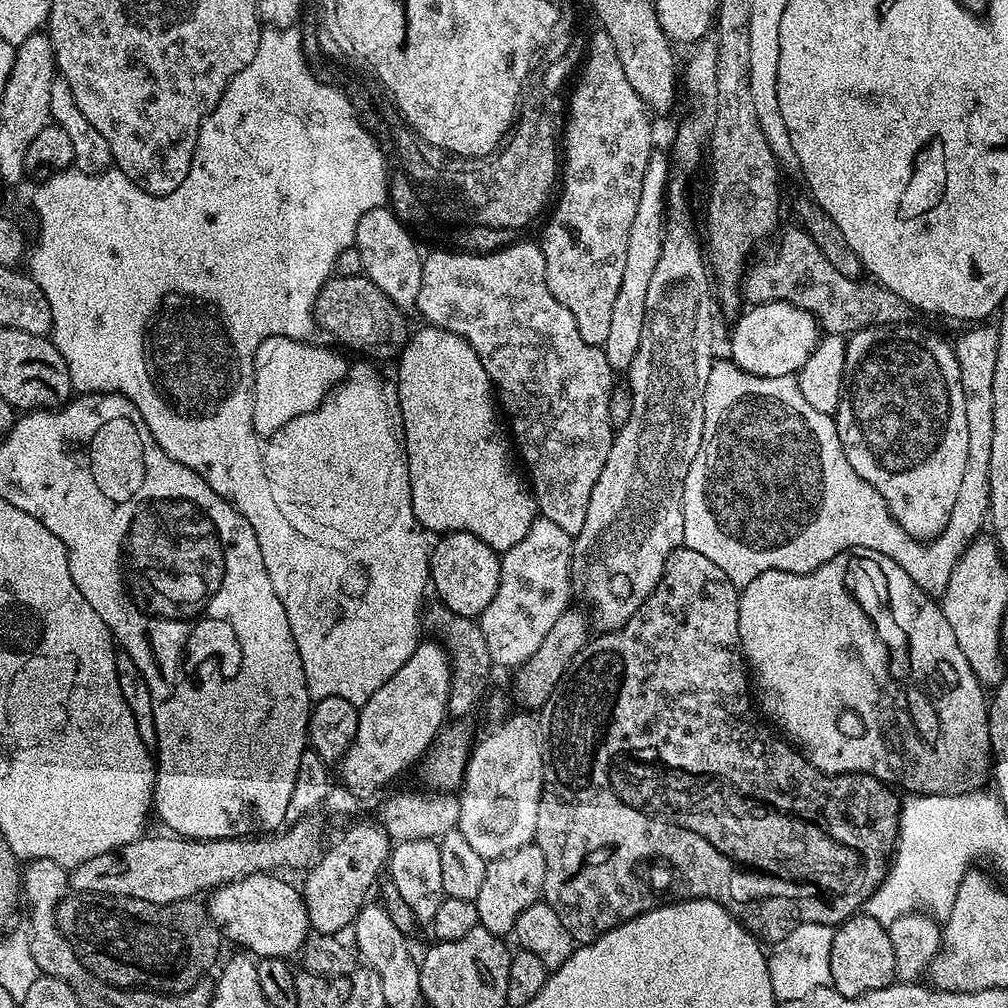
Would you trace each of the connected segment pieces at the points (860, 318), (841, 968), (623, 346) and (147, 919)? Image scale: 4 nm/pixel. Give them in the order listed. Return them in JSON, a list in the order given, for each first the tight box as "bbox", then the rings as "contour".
[{"bbox":[742,227,914,337],"contour":[[[803,227],[788,228],[779,233],[776,249],[765,260],[745,271],[742,296],[749,305],[784,300],[809,312],[817,325],[829,336],[847,337],[863,328],[887,328],[894,324],[907,324],[913,319],[914,309],[894,290],[868,278],[851,280],[846,274],[834,270],[833,264],[814,246]]]},{"bbox":[830,914,897,1000],"contour":[[[857,914],[839,925],[832,934],[830,978],[831,987],[851,1000],[867,992],[890,986],[897,977],[893,943],[890,942],[887,927],[867,914]]]},{"bbox":[602,150,671,372],"contour":[[[660,150],[653,151],[647,163],[645,177],[642,178],[641,193],[637,209],[630,224],[629,241],[626,244],[625,269],[622,270],[622,283],[614,298],[613,313],[610,314],[610,327],[606,342],[602,345],[607,361],[614,372],[624,372],[632,365],[642,338],[645,321],[647,287],[651,275],[658,266],[661,242],[664,240],[664,221],[667,211],[668,181],[671,177],[669,157]]]},{"bbox":[56,892,222,994],"contour":[[[72,892],[56,907],[58,930],[70,942],[74,954],[98,978],[102,978],[115,988],[136,990],[143,986],[165,994],[185,992],[195,984],[201,983],[208,967],[216,960],[222,945],[222,933],[212,921],[212,915],[199,899],[182,902],[155,904],[142,902],[129,896],[103,896],[93,892]]]}]

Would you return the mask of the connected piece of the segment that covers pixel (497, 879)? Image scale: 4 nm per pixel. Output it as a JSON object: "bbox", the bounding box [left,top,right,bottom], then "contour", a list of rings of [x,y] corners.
{"bbox":[476,842,546,937],"contour":[[[534,842],[499,856],[497,860],[488,861],[486,875],[476,899],[479,927],[490,930],[490,934],[495,936],[507,937],[507,932],[509,935],[516,927],[518,914],[522,914],[526,906],[541,899],[545,878],[546,858],[542,858],[542,850]]]}

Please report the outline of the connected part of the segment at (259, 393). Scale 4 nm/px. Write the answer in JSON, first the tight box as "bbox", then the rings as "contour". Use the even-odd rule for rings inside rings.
{"bbox":[252,336,349,437],"contour":[[[271,336],[258,346],[254,370],[254,418],[252,425],[260,436],[270,437],[296,416],[312,412],[325,396],[349,375],[343,351],[319,348],[313,342],[291,340],[285,336]]]}

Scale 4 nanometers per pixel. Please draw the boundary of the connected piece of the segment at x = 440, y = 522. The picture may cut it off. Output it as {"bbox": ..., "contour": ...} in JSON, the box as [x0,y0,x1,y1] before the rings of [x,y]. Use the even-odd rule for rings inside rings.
{"bbox":[394,326,537,554],"contour":[[[428,326],[425,329],[424,336],[409,335],[408,345],[400,352],[395,365],[394,395],[400,401],[404,423],[404,449],[408,455],[412,509],[418,522],[429,533],[469,532],[474,534],[474,538],[482,538],[482,542],[490,545],[497,554],[503,554],[518,546],[537,520],[536,497],[518,467],[513,441],[502,420],[500,425],[496,417],[498,400],[494,395],[492,380],[486,374],[486,366],[482,366],[470,342],[460,336],[445,334],[439,328]]]}

